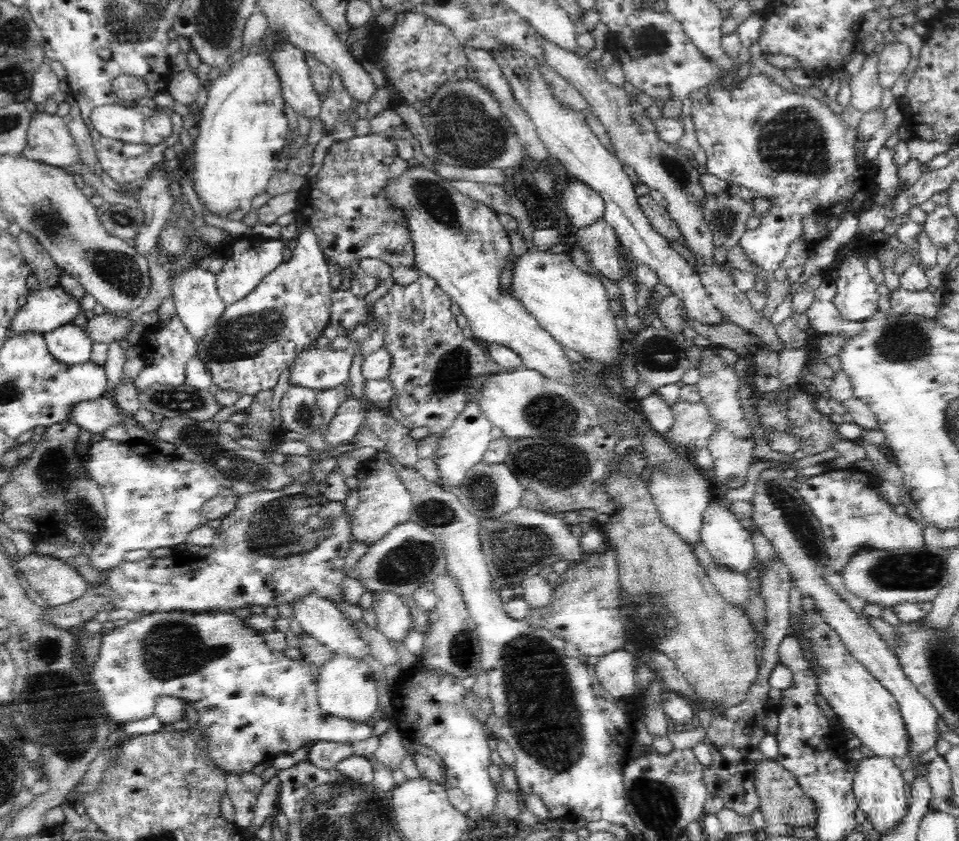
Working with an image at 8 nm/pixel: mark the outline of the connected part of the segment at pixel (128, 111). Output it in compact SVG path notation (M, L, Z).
M118 103L102 105L90 113L89 117L96 132L100 132L102 136L122 140L124 143L130 142L130 144L155 145L162 143L165 138L170 136L173 127L170 111L142 105L135 107L127 107Z

